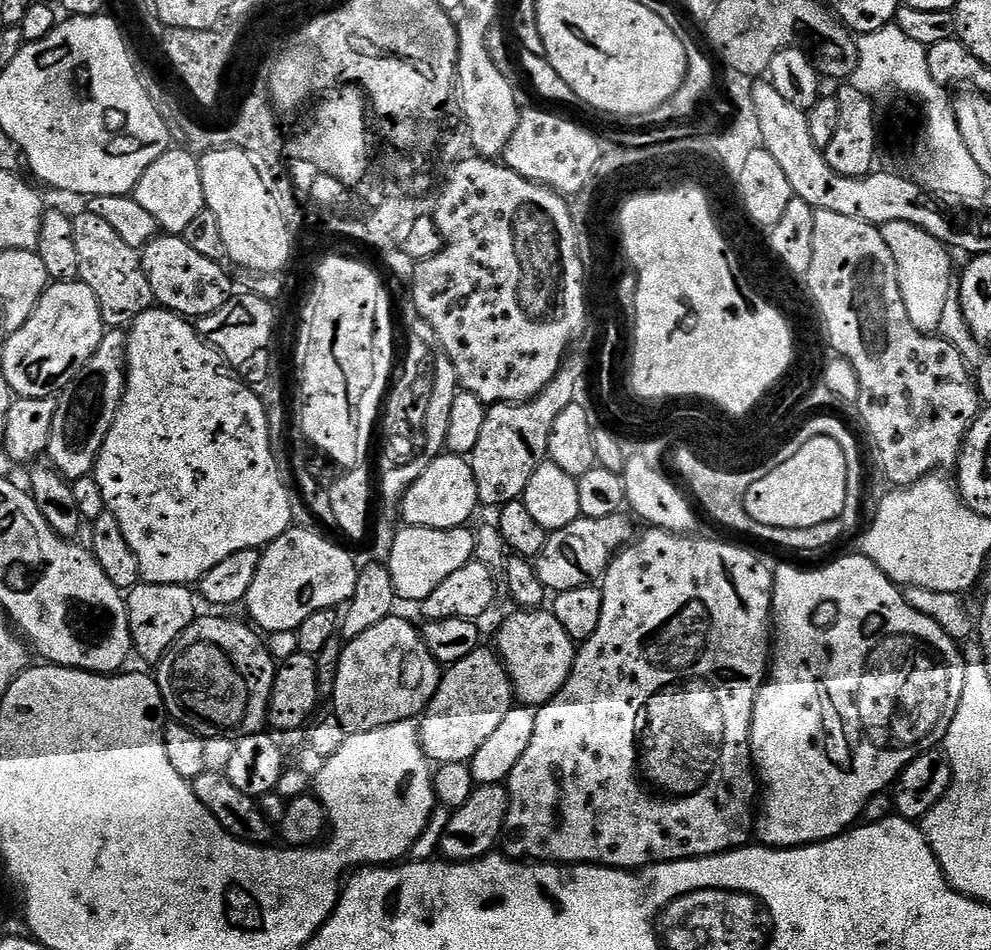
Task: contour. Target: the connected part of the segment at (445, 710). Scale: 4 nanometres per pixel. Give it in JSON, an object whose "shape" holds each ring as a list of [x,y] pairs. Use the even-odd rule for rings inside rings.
{"shape":[[[475,648],[466,654],[466,658],[462,658],[462,662],[447,665],[438,690],[419,717],[418,727],[424,753],[437,765],[450,762],[468,764],[485,744],[486,738],[494,734],[502,718],[506,718],[514,707],[512,680],[500,661],[500,653],[488,648]]]}

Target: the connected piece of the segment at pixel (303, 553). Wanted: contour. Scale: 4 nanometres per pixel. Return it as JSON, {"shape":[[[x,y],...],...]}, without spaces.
{"shape":[[[293,526],[263,549],[246,601],[251,623],[264,634],[295,633],[310,614],[347,605],[354,594],[357,571],[358,563],[346,549],[308,528]]]}

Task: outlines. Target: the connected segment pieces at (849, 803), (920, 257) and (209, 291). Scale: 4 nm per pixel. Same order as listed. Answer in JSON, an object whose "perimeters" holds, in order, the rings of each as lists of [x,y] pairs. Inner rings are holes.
{"perimeters":[[[[859,554],[840,556],[833,564],[828,564],[825,568],[812,568],[809,572],[803,572],[802,569],[795,568],[792,564],[784,564],[780,569],[777,567],[772,577],[772,615],[770,624],[774,629],[774,647],[770,652],[770,671],[767,673],[766,683],[760,687],[760,691],[756,694],[754,714],[752,715],[752,762],[755,771],[758,773],[759,783],[762,785],[762,804],[764,800],[764,813],[761,816],[759,813],[758,819],[754,824],[754,832],[757,837],[760,835],[759,843],[761,845],[783,850],[806,844],[818,844],[826,840],[833,840],[836,836],[844,835],[863,817],[866,802],[870,802],[870,798],[874,798],[874,794],[883,792],[889,786],[892,786],[888,784],[895,785],[898,777],[903,773],[904,767],[910,762],[914,762],[914,758],[918,758],[923,752],[933,751],[950,730],[950,722],[954,722],[954,714],[958,710],[958,702],[962,702],[962,686],[966,682],[966,670],[964,669],[964,653],[958,647],[957,641],[953,640],[942,626],[938,626],[938,622],[934,618],[920,613],[908,603],[901,585],[894,583],[886,574],[882,574],[882,570],[878,570],[878,566],[874,566],[874,562],[870,562],[870,558]]],[[[890,222],[883,225],[882,231],[898,266],[898,286],[902,290],[902,302],[906,302],[906,314],[910,314],[910,323],[919,332],[939,333],[946,302],[954,292],[953,253],[948,245],[910,222]]],[[[157,235],[156,239],[151,240],[142,249],[142,259],[144,262],[144,273],[150,282],[153,301],[159,307],[168,308],[171,312],[177,312],[182,317],[199,318],[214,314],[218,310],[222,310],[222,306],[226,306],[226,302],[231,300],[234,295],[232,280],[228,277],[227,267],[218,262],[210,262],[210,258],[202,258],[202,254],[198,254],[185,242],[183,235]]]]}

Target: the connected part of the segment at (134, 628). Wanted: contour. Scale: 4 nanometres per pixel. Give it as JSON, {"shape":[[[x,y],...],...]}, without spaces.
{"shape":[[[141,582],[127,593],[128,617],[130,618],[130,634],[135,655],[141,656],[151,666],[159,665],[161,658],[178,642],[178,638],[191,626],[198,615],[198,596],[191,587],[182,584],[149,584]]]}

